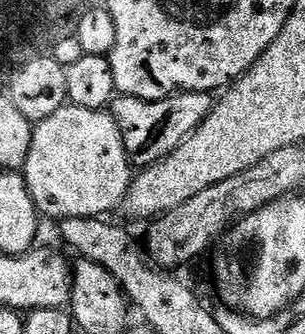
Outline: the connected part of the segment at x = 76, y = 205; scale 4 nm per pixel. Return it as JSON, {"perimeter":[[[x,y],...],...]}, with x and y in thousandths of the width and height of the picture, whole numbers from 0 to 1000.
{"perimeter":[[[220,308],[167,350],[125,365],[108,386],[98,455],[85,467],[79,506],[85,560],[111,590],[115,614],[138,629],[154,623],[167,650],[203,659],[357,650],[357,635],[387,635],[397,626],[430,542],[446,524],[443,506],[426,506],[426,467],[413,449],[420,452],[416,410],[403,404],[400,386],[387,383],[357,332],[266,323]]]}

